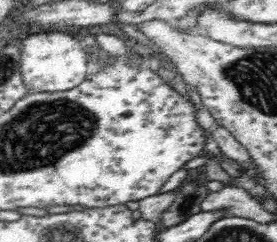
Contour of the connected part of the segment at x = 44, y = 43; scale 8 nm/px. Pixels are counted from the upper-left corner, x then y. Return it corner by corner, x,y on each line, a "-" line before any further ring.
54,31
28,35
22,41
20,72
29,92
62,92
85,81
89,72
87,52
77,36

